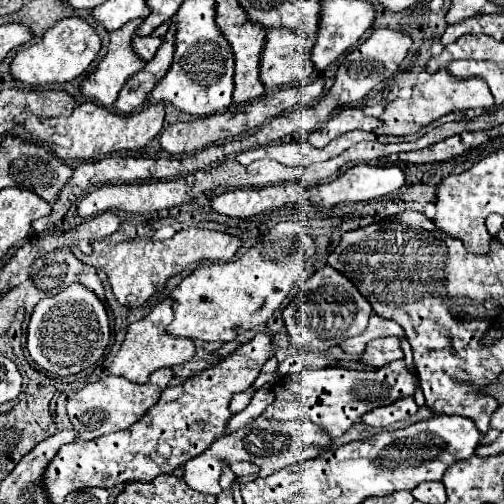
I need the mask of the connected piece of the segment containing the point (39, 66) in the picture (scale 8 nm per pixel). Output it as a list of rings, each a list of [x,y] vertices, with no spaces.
[[[64,18],[56,22],[54,28],[46,30],[46,34],[32,46],[20,48],[10,64],[10,74],[14,80],[24,82],[32,88],[54,88],[62,86],[64,82],[74,80],[80,76],[90,62],[96,58],[100,50],[100,38],[96,32],[80,18]]]

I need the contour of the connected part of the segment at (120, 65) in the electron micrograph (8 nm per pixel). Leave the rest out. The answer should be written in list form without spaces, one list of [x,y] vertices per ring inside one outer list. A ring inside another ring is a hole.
[[[138,18],[138,20],[130,20],[130,22],[124,24],[122,28],[110,32],[110,44],[108,44],[108,50],[106,50],[106,56],[104,56],[104,58],[98,62],[98,66],[84,78],[81,87],[82,96],[86,96],[86,98],[90,98],[90,100],[94,100],[94,102],[98,102],[98,104],[102,104],[104,108],[110,108],[110,106],[116,102],[116,96],[118,96],[118,92],[122,90],[122,86],[124,86],[124,82],[128,80],[128,76],[132,76],[134,72],[138,72],[138,70],[144,66],[144,62],[130,50],[130,48],[132,48],[132,46],[130,46],[130,40],[132,40],[132,36],[134,36],[134,32],[136,32],[136,28],[138,28],[140,22],[142,22],[140,18]]]

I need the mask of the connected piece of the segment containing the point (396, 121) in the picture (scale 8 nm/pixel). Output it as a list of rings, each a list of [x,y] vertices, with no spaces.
[[[438,70],[430,76],[428,82],[414,86],[414,92],[406,100],[394,100],[386,106],[384,114],[380,116],[382,126],[376,130],[376,134],[390,134],[390,136],[410,136],[420,132],[422,128],[430,126],[434,120],[456,112],[456,110],[468,110],[468,108],[490,108],[494,106],[494,98],[482,82],[482,78],[470,78],[470,80],[454,80],[446,70]]]

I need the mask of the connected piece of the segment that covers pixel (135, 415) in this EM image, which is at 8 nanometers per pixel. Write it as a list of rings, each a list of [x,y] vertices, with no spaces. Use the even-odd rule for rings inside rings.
[[[170,368],[156,370],[154,374],[150,374],[150,380],[146,384],[136,384],[122,376],[110,374],[94,384],[84,386],[68,400],[68,406],[66,406],[68,418],[82,440],[94,440],[98,436],[124,430],[132,426],[134,422],[138,422],[146,414],[146,410],[150,410],[158,402],[162,390],[168,388],[172,378],[174,378],[174,372]]]

